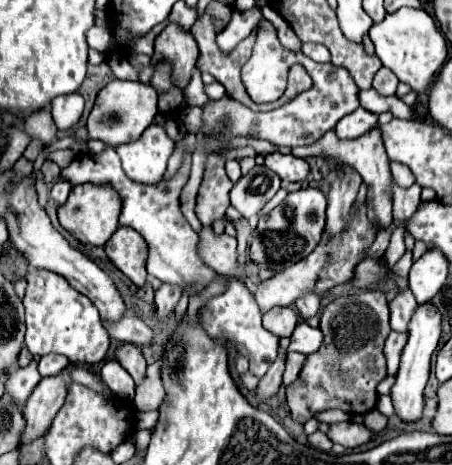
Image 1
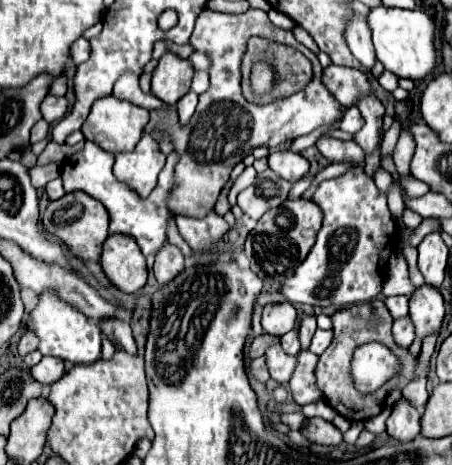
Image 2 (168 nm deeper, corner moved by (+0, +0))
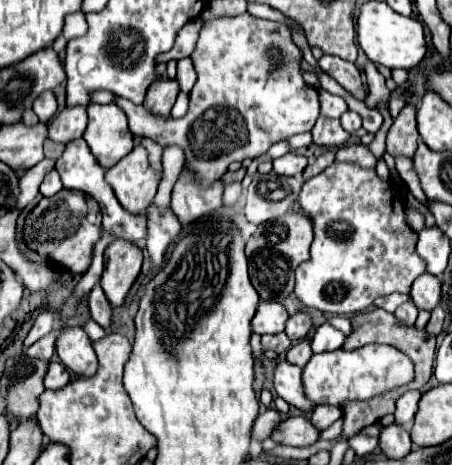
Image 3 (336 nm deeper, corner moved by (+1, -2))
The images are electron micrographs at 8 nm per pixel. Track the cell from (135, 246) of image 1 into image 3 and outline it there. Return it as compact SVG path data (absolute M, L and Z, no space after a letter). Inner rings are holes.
M115 240L107 246L103 258L105 270L101 276L101 288L113 306L121 306L141 272L143 252L131 242Z

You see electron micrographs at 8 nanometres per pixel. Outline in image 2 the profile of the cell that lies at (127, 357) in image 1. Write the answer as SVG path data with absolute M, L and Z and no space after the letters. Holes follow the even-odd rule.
M114 316L114 318L108 318L108 320L100 320L100 328L110 338L110 342L114 346L136 354L136 342L132 338L132 330L130 330L128 322L124 322L122 318Z

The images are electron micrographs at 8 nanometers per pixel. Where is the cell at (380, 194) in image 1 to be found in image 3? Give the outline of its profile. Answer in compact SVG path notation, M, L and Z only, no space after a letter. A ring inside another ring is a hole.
M323 56L319 60L319 66L323 72L327 72L331 78L335 78L355 100L359 100L359 102L367 100L365 82L355 64L343 60L343 58L337 58L337 56Z

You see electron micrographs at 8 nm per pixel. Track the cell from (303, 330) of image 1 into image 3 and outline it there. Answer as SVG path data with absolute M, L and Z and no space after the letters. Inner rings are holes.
M321 324L311 340L311 348L313 352L329 352L329 350L337 350L343 346L343 340L345 340L345 334L335 330L333 326L329 324Z

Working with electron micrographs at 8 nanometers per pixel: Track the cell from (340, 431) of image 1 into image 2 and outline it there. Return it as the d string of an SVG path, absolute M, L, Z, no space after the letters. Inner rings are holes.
M308 418L300 432L314 444L326 444L326 446L338 446L342 444L342 432L322 418Z

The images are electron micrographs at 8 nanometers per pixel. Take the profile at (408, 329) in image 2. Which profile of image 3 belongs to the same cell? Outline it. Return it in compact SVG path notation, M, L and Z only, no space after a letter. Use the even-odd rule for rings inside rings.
M405 302L395 310L395 318L399 318L401 326L413 326L417 320L417 308L413 302Z

